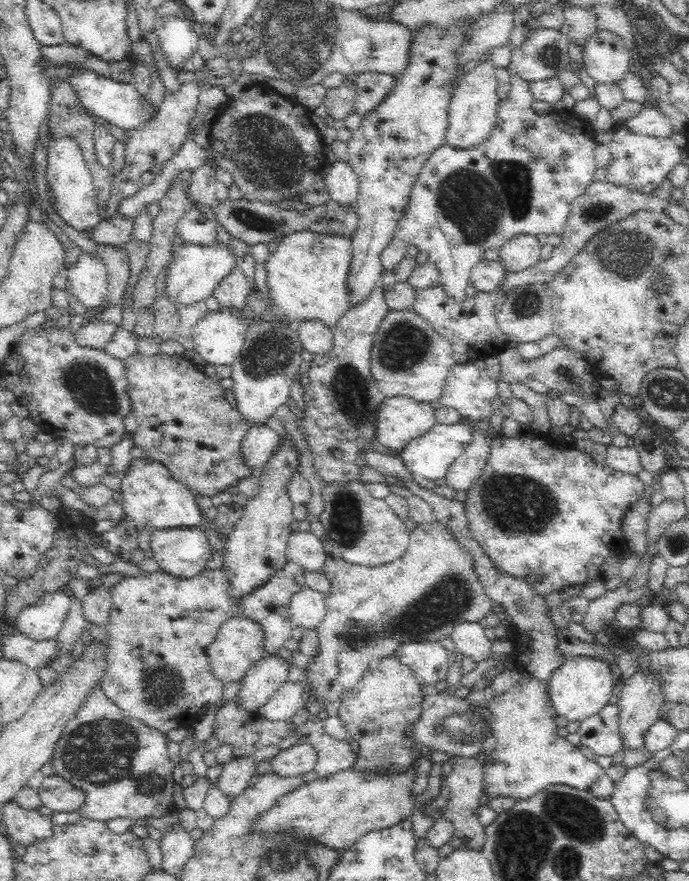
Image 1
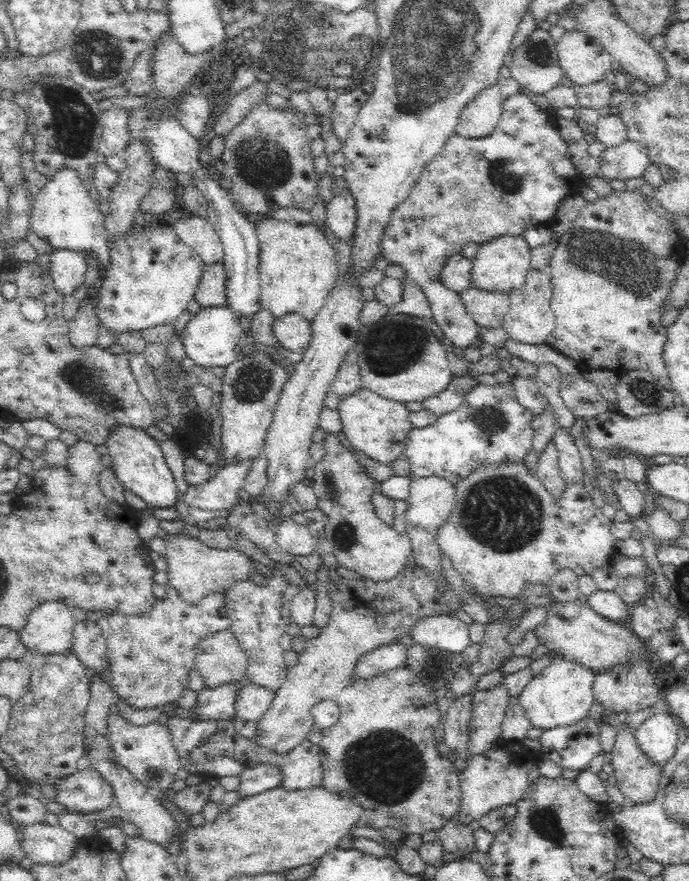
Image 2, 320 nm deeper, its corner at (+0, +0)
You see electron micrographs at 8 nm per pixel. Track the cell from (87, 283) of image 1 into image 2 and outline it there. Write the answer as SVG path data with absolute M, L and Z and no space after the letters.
M55 249L50 254L50 276L56 289L64 295L76 292L86 280L88 264L83 252Z

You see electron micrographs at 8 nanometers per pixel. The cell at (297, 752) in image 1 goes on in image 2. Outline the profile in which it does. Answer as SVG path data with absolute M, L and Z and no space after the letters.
M262 763L253 767L245 768L240 774L241 784L237 788L237 793L242 799L249 798L256 794L281 787L283 773L280 766L274 763Z

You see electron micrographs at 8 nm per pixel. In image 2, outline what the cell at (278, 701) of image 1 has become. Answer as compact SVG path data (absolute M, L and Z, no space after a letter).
M252 682L243 683L242 690L238 694L238 700L236 700L235 716L243 721L258 723L258 720L270 708L275 696L276 693L268 687Z

